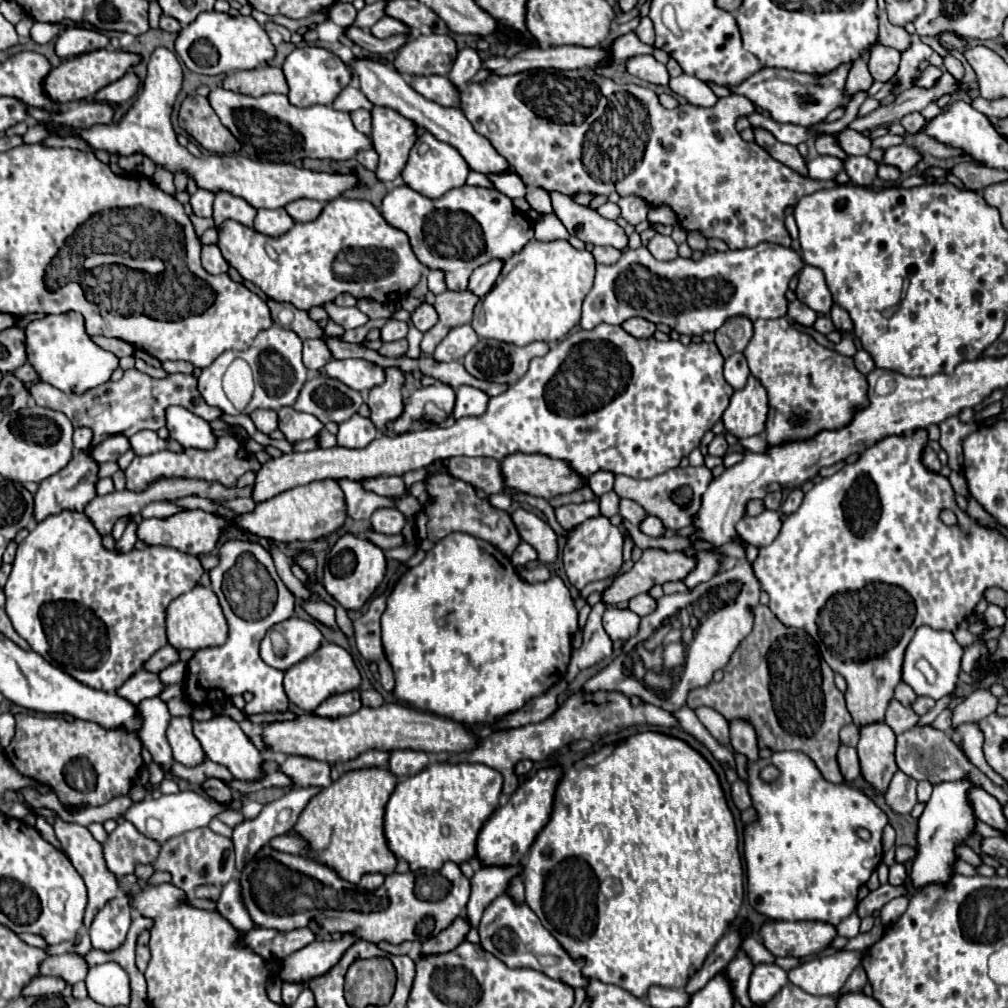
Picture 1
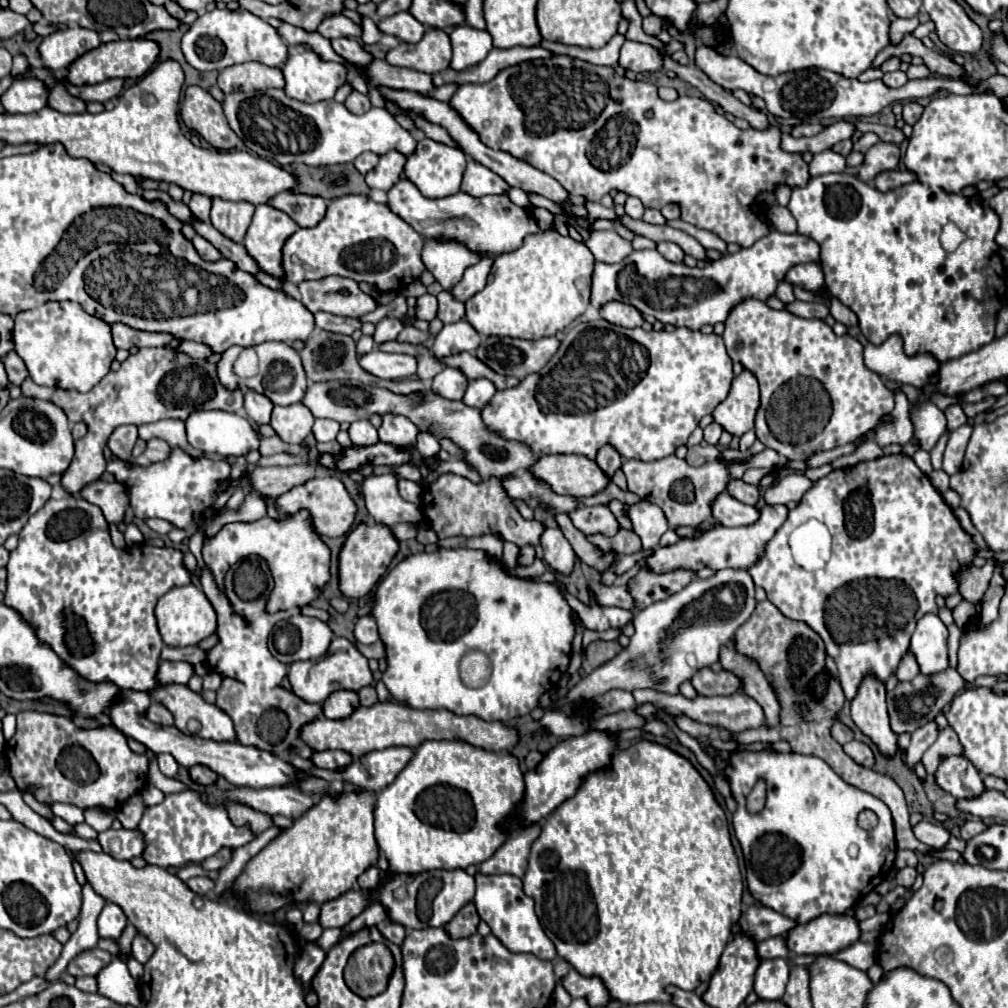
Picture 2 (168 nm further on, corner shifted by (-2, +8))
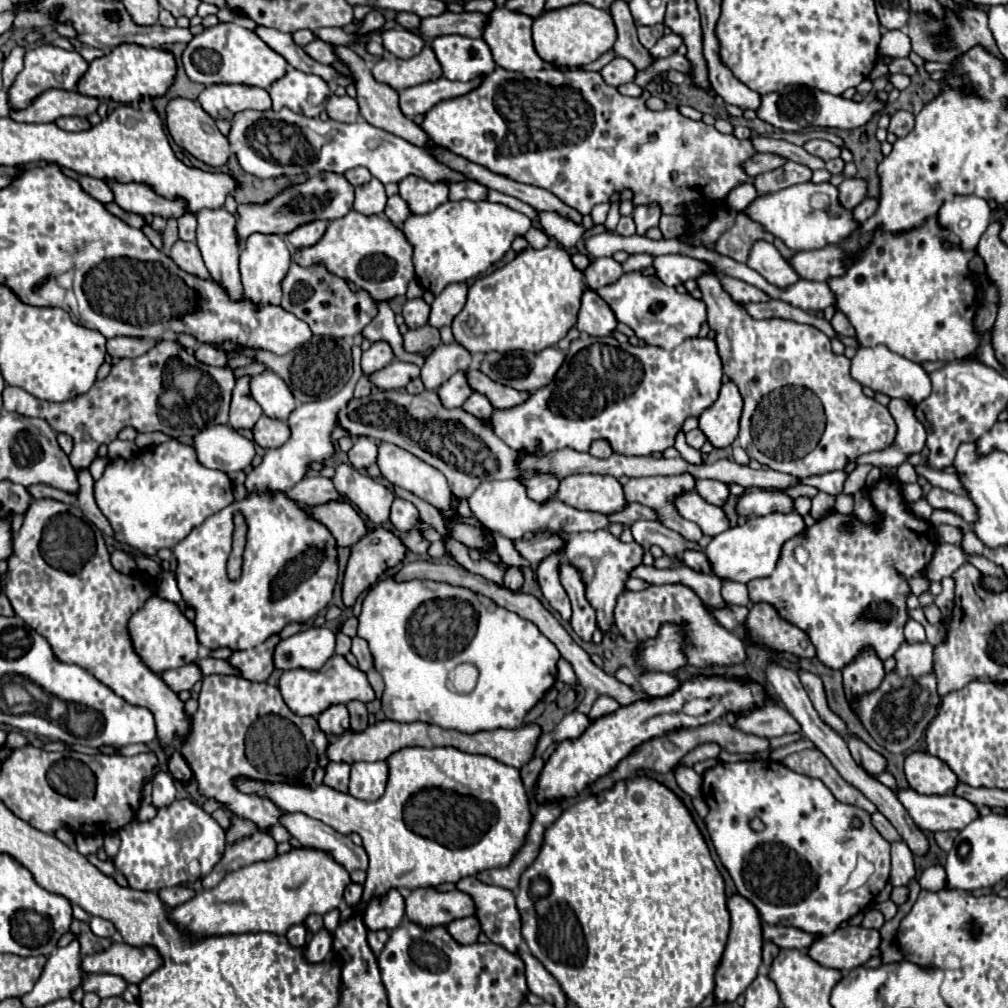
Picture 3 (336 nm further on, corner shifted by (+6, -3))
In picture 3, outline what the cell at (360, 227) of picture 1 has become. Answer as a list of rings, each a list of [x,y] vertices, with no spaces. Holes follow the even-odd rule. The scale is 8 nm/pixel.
[[[350,210],[344,218],[330,220],[324,236],[314,246],[296,248],[292,260],[300,266],[322,264],[334,276],[366,290],[374,300],[392,300],[406,294],[406,286],[414,278],[412,246],[404,238],[404,232],[382,214],[364,216],[356,210]]]

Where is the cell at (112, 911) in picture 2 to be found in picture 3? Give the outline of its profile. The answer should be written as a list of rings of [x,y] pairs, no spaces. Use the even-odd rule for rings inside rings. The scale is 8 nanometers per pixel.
[[[92,916],[88,924],[90,924],[92,932],[94,932],[96,936],[100,936],[100,938],[114,938],[114,936],[116,936],[116,928],[114,928],[114,924],[108,922],[108,920],[104,920],[104,918]]]

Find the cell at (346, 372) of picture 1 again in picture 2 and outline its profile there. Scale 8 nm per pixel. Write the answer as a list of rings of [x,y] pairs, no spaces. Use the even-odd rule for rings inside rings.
[[[374,349],[360,357],[362,369],[368,373],[386,379],[386,381],[400,381],[408,379],[416,373],[416,359],[412,355],[396,355],[396,353],[384,353],[380,349]]]

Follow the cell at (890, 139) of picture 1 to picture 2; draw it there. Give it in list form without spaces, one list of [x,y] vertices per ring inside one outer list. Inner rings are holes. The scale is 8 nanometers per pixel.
[[[866,133],[866,135],[862,135],[854,145],[852,145],[852,151],[860,151],[860,153],[866,153],[872,145],[876,145],[878,143],[878,137],[874,135],[874,133]]]

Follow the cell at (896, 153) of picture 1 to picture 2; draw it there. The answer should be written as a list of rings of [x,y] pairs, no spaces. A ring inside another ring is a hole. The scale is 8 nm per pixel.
[[[876,143],[868,149],[864,163],[860,165],[858,179],[864,183],[872,183],[880,171],[896,169],[900,161],[900,149],[894,143]]]

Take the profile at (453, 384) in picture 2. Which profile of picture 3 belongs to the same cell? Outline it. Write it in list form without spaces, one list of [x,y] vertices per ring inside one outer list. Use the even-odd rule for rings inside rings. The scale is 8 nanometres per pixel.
[[[456,372],[436,390],[436,394],[440,396],[444,408],[458,408],[472,394],[472,390],[464,378],[464,372]]]

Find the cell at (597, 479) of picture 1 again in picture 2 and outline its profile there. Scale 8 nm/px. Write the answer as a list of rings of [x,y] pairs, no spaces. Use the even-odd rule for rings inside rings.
[[[604,445],[604,447],[600,447],[600,451],[598,451],[598,455],[596,455],[596,463],[600,465],[600,469],[602,469],[606,475],[612,477],[614,471],[622,467],[622,457],[620,457],[620,453],[618,453],[614,447]]]

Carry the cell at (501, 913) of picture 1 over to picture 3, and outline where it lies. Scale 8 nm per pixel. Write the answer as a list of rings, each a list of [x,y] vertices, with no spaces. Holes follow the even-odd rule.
[[[466,876],[462,878],[456,888],[460,892],[466,892],[472,900],[474,900],[474,916],[480,920],[480,926],[482,926],[482,932],[498,946],[506,948],[508,952],[512,954],[518,954],[520,946],[524,944],[524,938],[522,938],[522,916],[516,908],[516,898],[514,894],[508,890],[508,888],[500,888],[500,886],[490,886],[490,884],[484,884],[480,882],[476,876]]]

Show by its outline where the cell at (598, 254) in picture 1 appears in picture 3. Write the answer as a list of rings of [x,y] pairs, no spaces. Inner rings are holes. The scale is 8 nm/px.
[[[606,256],[606,258],[592,258],[584,270],[584,276],[590,288],[600,288],[616,282],[622,276],[622,272],[624,272],[622,264],[616,262],[612,256]]]

